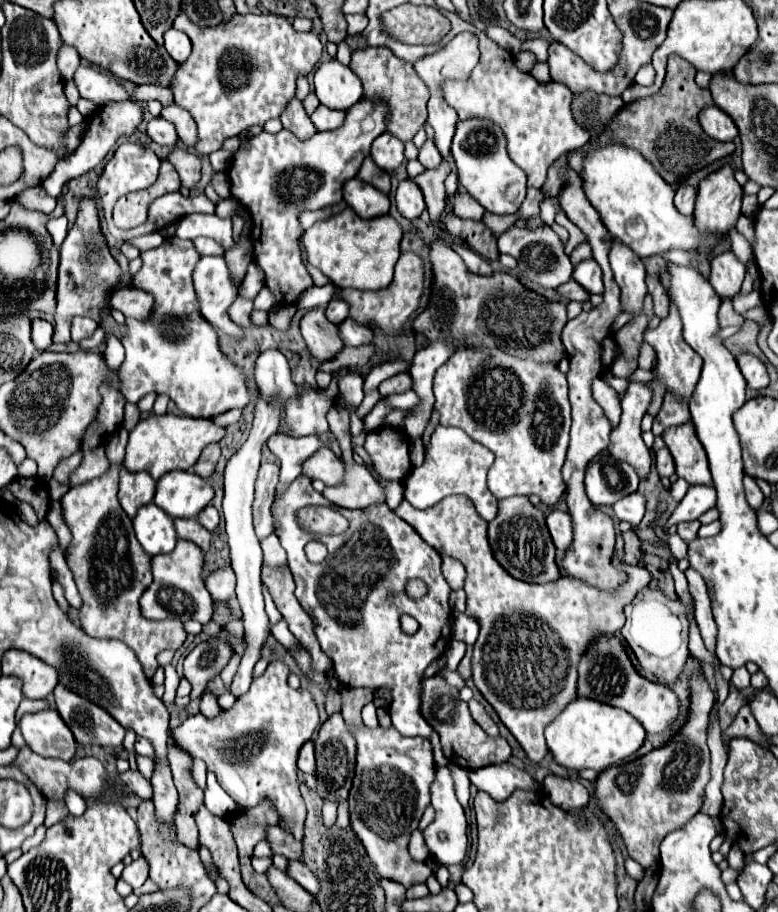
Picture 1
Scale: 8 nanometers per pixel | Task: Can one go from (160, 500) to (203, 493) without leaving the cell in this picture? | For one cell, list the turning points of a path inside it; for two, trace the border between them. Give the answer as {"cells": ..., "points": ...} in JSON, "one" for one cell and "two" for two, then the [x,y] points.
{"cells":"one","points":[[185,509]]}

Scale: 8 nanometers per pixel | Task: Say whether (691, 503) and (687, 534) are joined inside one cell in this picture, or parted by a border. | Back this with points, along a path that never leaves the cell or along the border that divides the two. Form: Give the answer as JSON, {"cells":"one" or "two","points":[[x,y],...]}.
{"cells":"two","points":[[677,525],[680,522],[687,522],[698,519]]}

